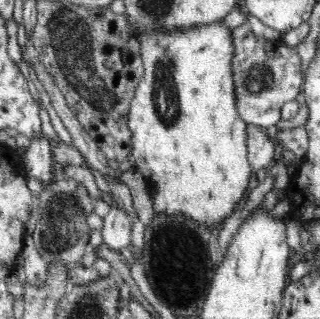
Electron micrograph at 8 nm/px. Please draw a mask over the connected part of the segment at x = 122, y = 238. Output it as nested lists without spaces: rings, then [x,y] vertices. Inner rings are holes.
[[[114,207],[104,216],[103,227],[96,239],[106,244],[108,248],[127,255],[128,244],[131,242],[131,228],[132,223],[129,214]]]

